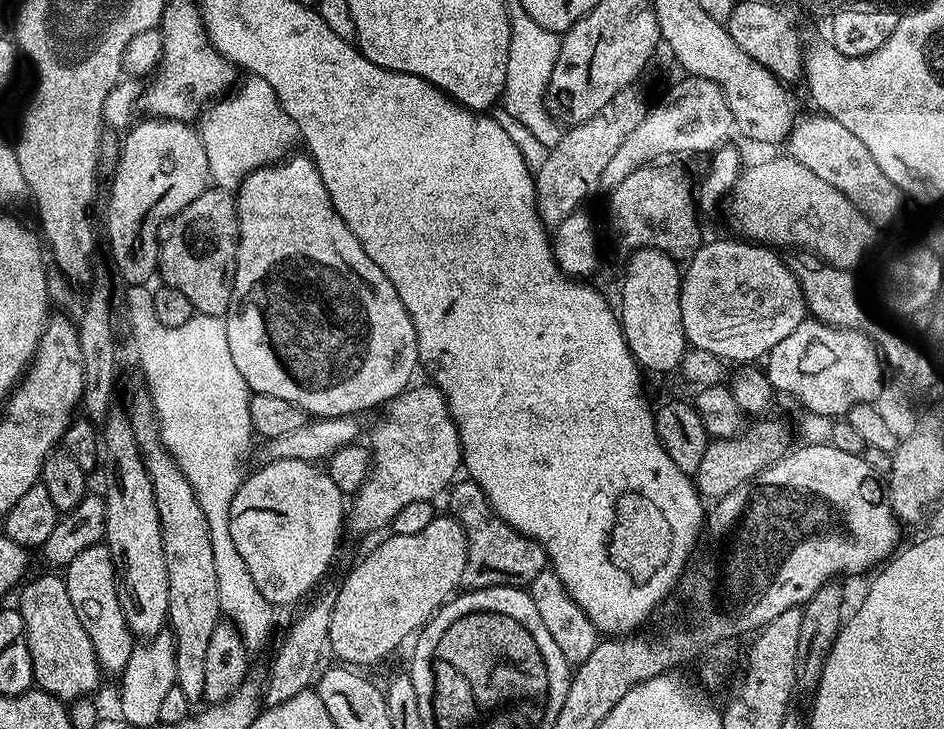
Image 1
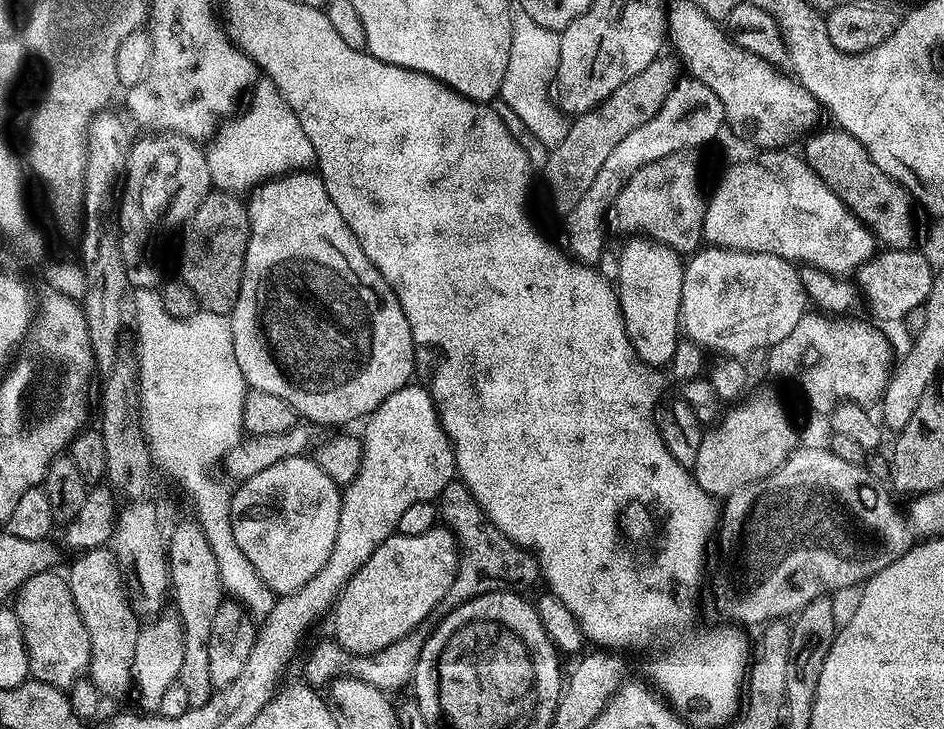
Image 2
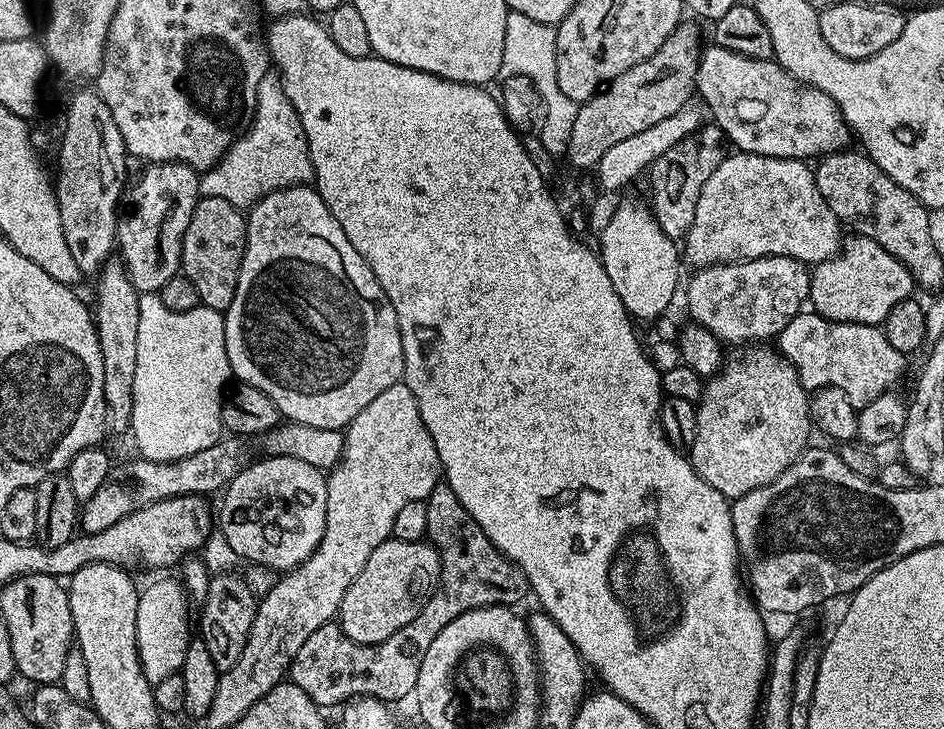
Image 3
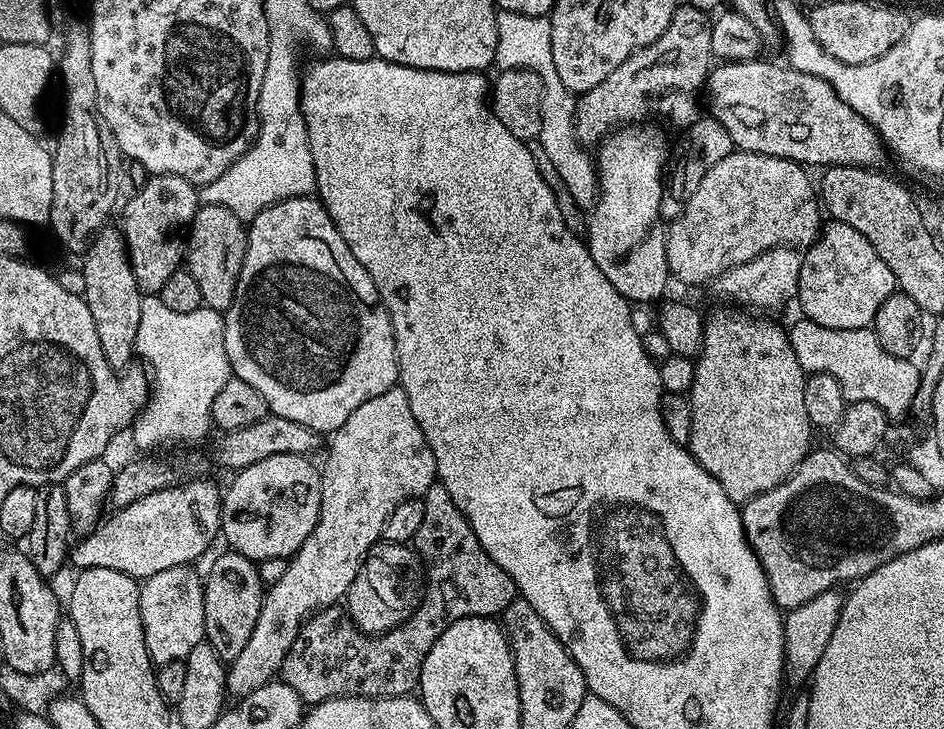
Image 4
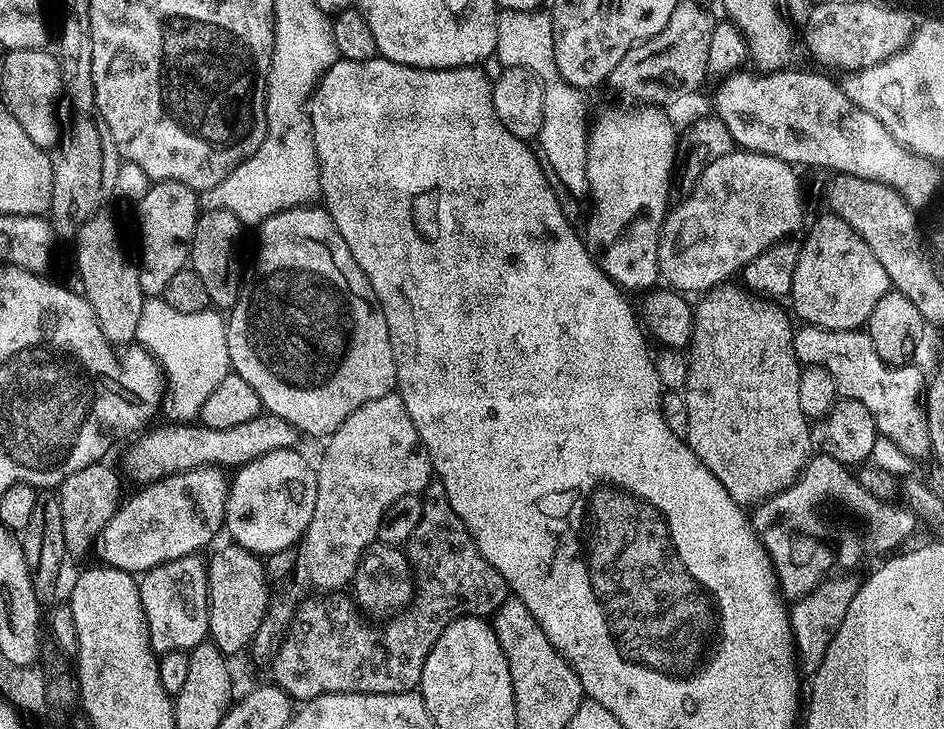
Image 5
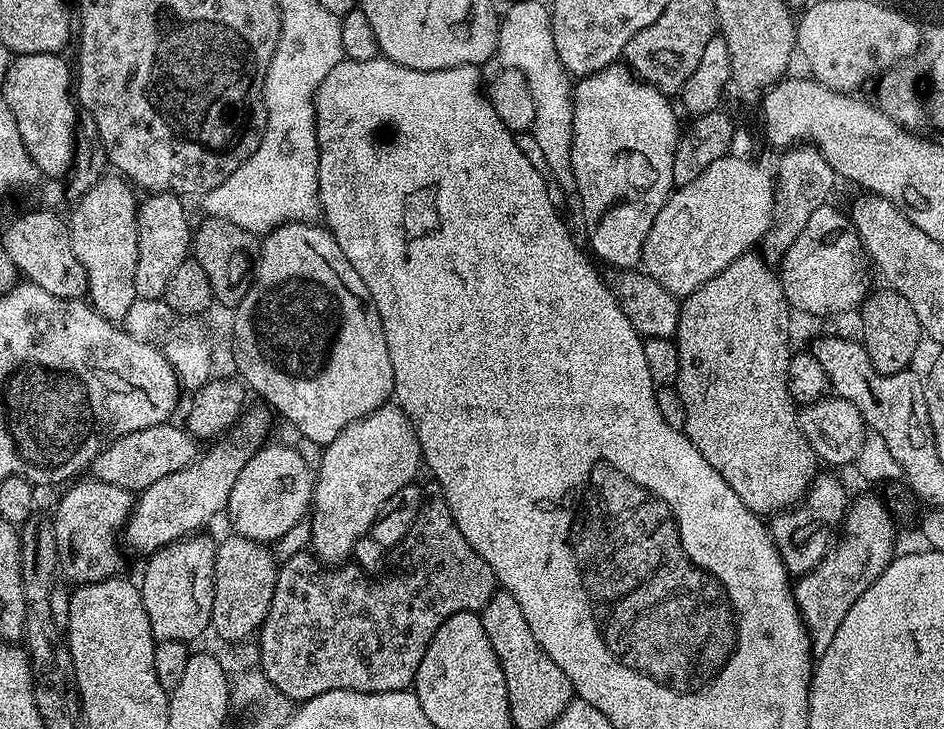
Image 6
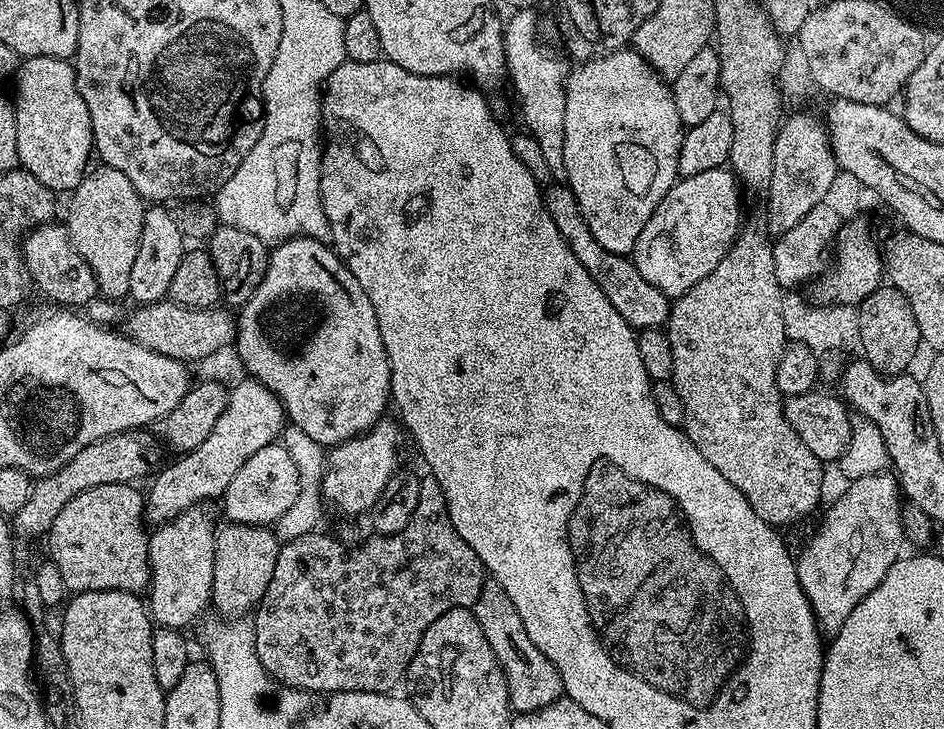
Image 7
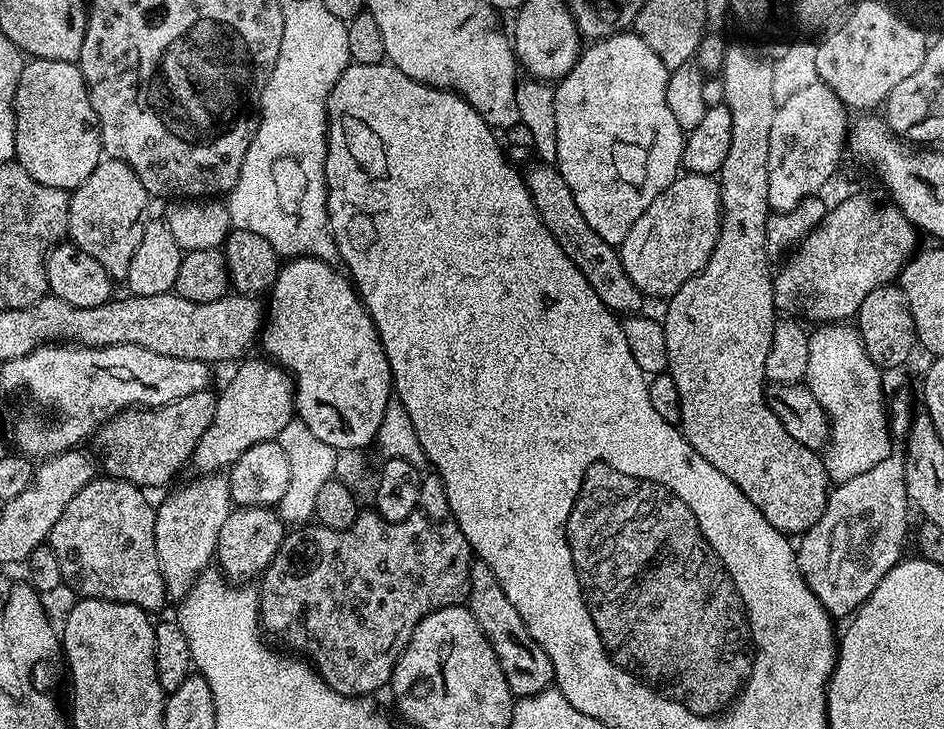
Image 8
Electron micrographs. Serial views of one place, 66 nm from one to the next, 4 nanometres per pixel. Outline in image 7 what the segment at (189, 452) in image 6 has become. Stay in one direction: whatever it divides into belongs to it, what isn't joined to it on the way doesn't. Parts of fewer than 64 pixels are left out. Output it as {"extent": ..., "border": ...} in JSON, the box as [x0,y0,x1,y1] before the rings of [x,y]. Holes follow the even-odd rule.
{"extent":[14,430,161,540],"border":[[[133,430],[107,436],[104,440],[86,446],[86,450],[82,450],[74,458],[70,458],[70,462],[66,462],[66,466],[62,466],[62,470],[49,476],[39,477],[33,483],[32,493],[26,506],[22,506],[22,510],[16,512],[14,517],[15,535],[19,539],[21,536],[24,540],[32,540],[35,536],[43,537],[52,529],[54,518],[58,518],[62,506],[66,506],[66,502],[70,502],[70,498],[82,494],[82,490],[90,490],[94,486],[135,485],[140,482],[136,480],[142,479],[148,471],[151,473],[161,463],[160,448],[156,445],[155,438],[148,432],[151,431]]]}

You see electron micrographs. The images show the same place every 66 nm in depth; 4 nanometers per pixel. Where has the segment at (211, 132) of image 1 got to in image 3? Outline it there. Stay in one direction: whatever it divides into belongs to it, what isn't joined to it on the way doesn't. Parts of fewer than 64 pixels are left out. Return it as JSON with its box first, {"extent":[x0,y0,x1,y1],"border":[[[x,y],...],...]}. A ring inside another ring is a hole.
{"extent":[200,74,315,210],"border":[[[269,74],[258,86],[256,117],[252,119],[251,128],[234,141],[215,166],[200,176],[200,195],[226,198],[226,202],[236,208],[248,210],[271,192],[299,184],[311,185],[315,174],[300,116],[290,98],[286,98],[279,75]]]}

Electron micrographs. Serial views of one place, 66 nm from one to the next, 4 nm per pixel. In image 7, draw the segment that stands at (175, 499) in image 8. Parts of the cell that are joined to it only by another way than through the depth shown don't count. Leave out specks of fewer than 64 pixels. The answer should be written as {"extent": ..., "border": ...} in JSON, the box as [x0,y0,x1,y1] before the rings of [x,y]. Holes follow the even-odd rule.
{"extent":[146,506,217,629],"border":[[[197,506],[178,514],[178,518],[169,520],[167,524],[159,525],[148,537],[148,559],[152,561],[152,582],[146,592],[146,604],[150,609],[150,615],[161,628],[187,629],[187,624],[192,624],[204,612],[204,607],[208,608],[212,598],[212,579],[214,578],[214,546],[216,545],[217,525],[212,525],[212,516],[208,512],[203,512],[203,507]]]}

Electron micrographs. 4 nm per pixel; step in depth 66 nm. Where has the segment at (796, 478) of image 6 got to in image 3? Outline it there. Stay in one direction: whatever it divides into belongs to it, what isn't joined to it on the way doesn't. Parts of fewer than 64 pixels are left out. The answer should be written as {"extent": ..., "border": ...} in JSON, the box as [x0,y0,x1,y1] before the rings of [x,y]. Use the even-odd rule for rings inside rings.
{"extent":[690,342,814,501],"border":[[[764,342],[737,347],[733,351],[736,353],[729,360],[727,357],[720,371],[705,383],[704,394],[696,405],[698,431],[690,450],[692,465],[706,483],[729,501],[778,479],[809,447],[808,435],[814,432],[809,416],[809,389],[802,386],[795,366],[775,347],[768,347],[772,346]]]}

